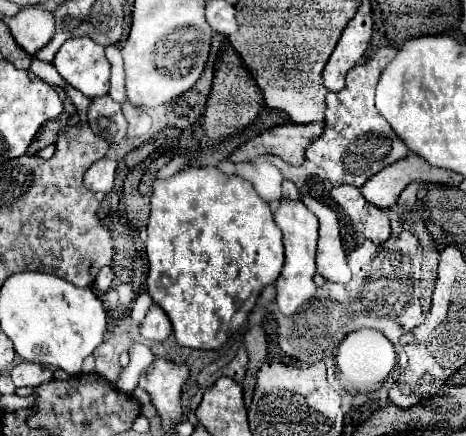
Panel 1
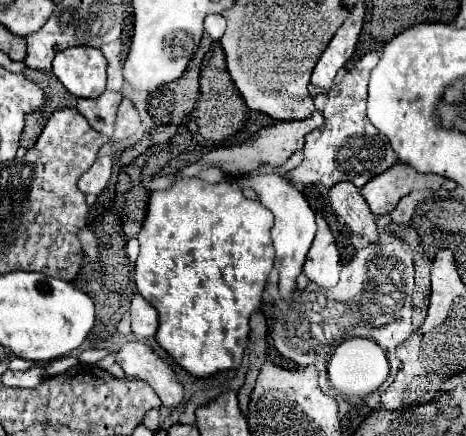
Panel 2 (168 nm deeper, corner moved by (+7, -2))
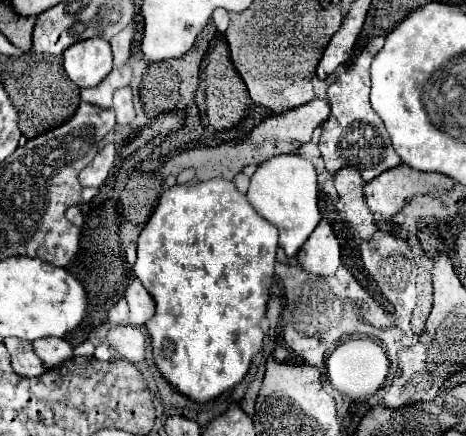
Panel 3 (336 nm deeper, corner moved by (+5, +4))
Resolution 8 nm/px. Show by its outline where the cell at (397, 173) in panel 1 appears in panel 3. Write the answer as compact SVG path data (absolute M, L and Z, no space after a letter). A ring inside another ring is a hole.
M407 164L395 166L387 170L387 174L379 174L375 182L365 184L365 198L367 206L373 214L381 216L395 216L409 198L421 194L417 192L417 174L427 174L427 172L417 172Z

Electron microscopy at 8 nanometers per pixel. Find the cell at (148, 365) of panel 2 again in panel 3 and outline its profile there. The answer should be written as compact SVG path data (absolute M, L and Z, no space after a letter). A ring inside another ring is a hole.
M113 326L107 332L109 346L129 362L145 362L147 336L133 326Z

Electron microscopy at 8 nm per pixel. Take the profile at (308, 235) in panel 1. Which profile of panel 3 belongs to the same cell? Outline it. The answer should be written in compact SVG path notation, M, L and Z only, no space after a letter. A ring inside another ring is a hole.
M285 154L263 162L250 178L247 198L267 222L279 228L279 246L285 250L287 258L297 256L297 250L307 242L321 220L317 208L317 172L311 162L297 154Z

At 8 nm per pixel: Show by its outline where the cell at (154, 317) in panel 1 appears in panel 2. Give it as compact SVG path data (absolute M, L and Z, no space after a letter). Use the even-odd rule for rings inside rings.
M135 296L129 306L133 334L137 338L151 338L157 332L157 310L149 306L149 302L143 296Z

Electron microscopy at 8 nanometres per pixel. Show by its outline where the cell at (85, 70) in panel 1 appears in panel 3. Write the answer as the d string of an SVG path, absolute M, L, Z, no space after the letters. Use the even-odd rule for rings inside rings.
M103 38L75 42L63 52L63 68L79 88L97 86L111 72L111 48Z

